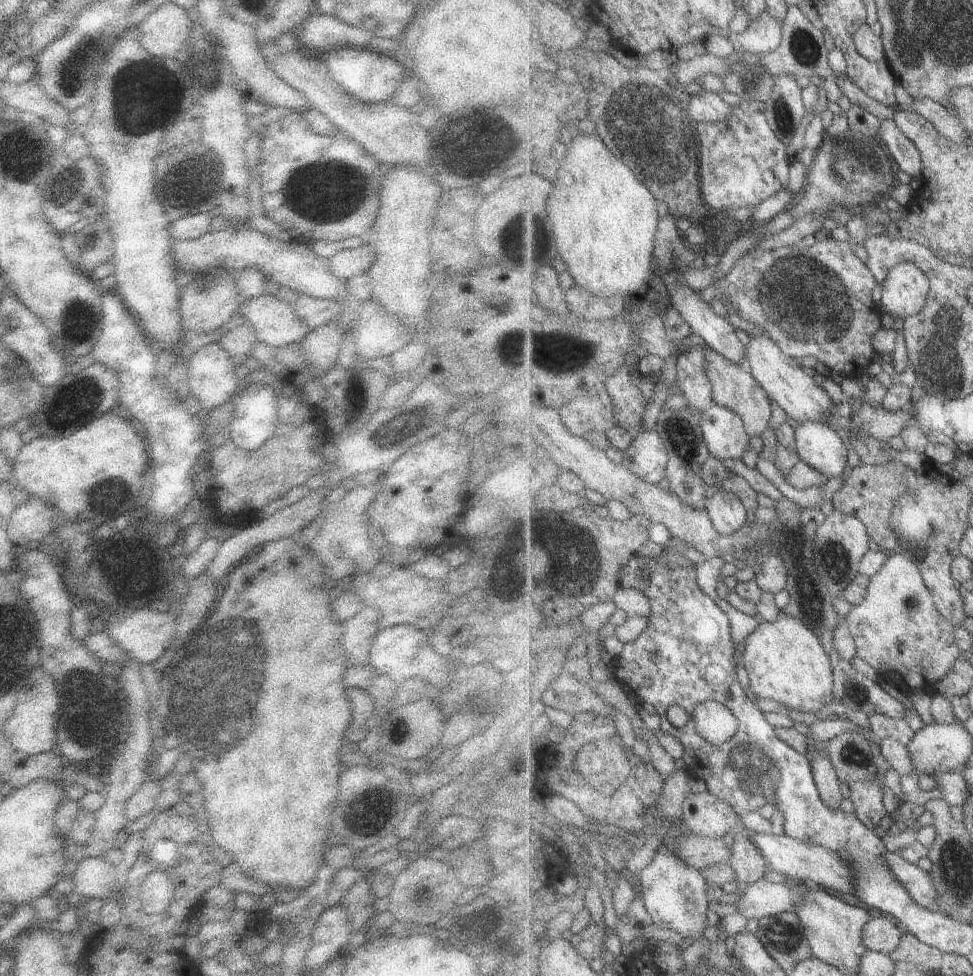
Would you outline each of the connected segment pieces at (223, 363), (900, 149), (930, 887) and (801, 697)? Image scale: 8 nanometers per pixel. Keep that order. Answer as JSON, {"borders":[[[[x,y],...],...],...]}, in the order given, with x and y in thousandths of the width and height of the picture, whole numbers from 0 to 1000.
{"borders":[[[[213,351],[196,365],[191,379],[193,398],[208,420],[215,423],[243,404],[246,389],[242,377],[223,351]]],[[[906,122],[904,143],[912,150],[922,173],[936,181],[948,176],[949,163],[942,149],[924,133],[918,122]]],[[[913,873],[911,884],[942,926],[954,931],[962,928],[963,913],[956,893],[947,891],[922,873]]],[[[806,625],[802,627],[797,637],[784,637],[767,653],[763,673],[770,695],[770,706],[778,714],[797,717],[802,725],[806,722],[807,725],[813,725],[818,728],[837,731],[842,725],[846,725],[846,723],[856,721],[859,715],[857,712],[855,676],[843,657],[843,652],[822,633],[817,633]]]]}

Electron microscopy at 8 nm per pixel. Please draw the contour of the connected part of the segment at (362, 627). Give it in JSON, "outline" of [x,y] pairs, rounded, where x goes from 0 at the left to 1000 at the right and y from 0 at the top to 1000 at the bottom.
{"outline":[[[373,621],[371,627],[353,639],[350,662],[357,672],[357,682],[375,682],[379,678],[379,662],[390,645],[390,625]]]}

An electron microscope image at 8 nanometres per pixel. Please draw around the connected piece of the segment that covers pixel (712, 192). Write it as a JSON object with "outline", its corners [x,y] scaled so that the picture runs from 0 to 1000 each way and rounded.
{"outline":[[[762,102],[744,124],[715,129],[720,147],[721,203],[735,215],[776,213],[809,191],[810,150],[794,135],[787,111],[787,105],[781,102]]]}

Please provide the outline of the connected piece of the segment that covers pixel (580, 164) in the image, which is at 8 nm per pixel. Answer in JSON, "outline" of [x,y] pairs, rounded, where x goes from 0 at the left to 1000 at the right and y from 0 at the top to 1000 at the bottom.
{"outline":[[[612,139],[593,143],[593,156],[589,156],[589,164],[585,164],[581,180],[575,180],[570,191],[572,193],[566,197],[562,209],[564,223],[568,227],[568,242],[572,248],[573,269],[583,289],[618,303],[657,301],[659,297],[665,299],[671,281],[671,258],[674,258],[673,238],[675,230],[678,230],[675,205],[667,193],[622,150],[618,141]]]}

